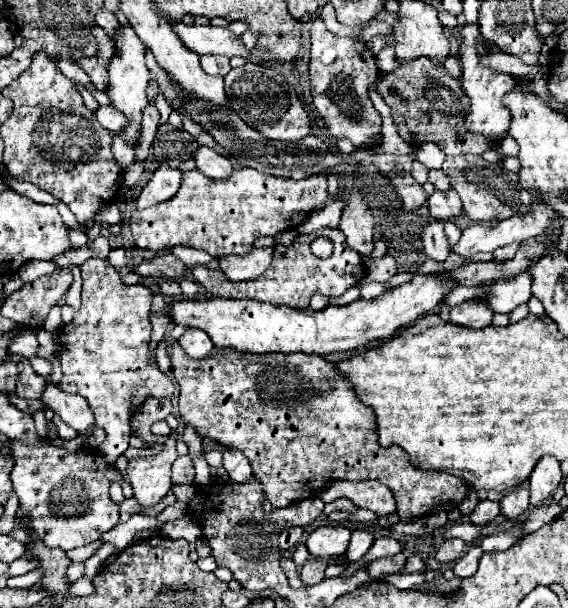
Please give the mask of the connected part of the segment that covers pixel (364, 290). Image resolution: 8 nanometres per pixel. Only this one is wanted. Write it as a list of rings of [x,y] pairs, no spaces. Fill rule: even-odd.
[[[368,282],[360,288],[360,296],[366,298],[366,300],[372,300],[374,296],[380,296],[384,290],[388,290],[390,286],[388,284],[378,284],[378,282]]]

